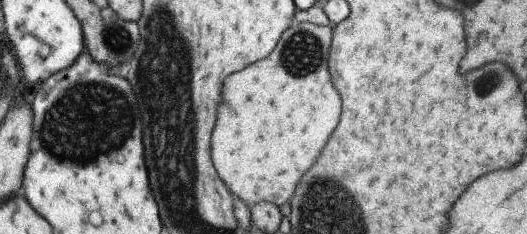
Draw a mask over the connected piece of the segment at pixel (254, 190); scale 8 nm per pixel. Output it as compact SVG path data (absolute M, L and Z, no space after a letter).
M307 21L301 23L294 22L282 32L279 41L276 42L276 46L274 46L274 50L272 50L266 58L262 58L262 60L258 60L258 62L254 62L254 64L242 68L240 72L234 72L232 76L224 78L224 86L222 86L222 94L220 94L222 102L220 102L218 110L216 110L216 124L214 124L212 140L210 140L210 154L212 154L212 164L214 164L216 174L220 176L220 180L226 184L226 188L228 188L230 192L234 192L248 207L252 207L262 201L275 204L278 207L286 201L289 201L292 192L294 192L294 186L296 186L298 180L300 180L300 176L310 168L310 164L312 164L314 158L318 156L320 148L324 146L326 138L328 138L330 132L334 130L334 126L336 126L336 122L338 122L338 116L340 116L340 98L338 98L336 90L330 86L330 80L328 80L326 70L326 60L330 43L331 29L329 25L316 25Z

